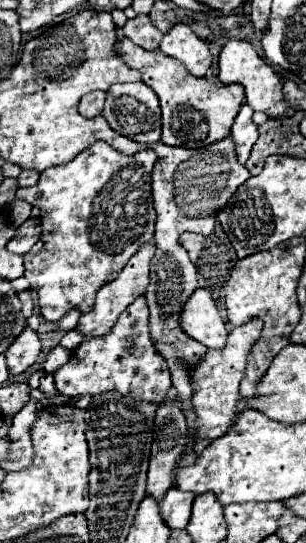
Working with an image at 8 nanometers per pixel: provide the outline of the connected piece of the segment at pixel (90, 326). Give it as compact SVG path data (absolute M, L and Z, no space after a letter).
M153 241L139 245L137 253L129 259L129 263L123 267L123 271L119 273L119 277L101 287L101 291L97 293L97 301L95 301L95 307L91 309L91 313L81 315L79 327L77 327L81 333L91 335L91 337L105 335L105 333L115 325L117 317L119 317L137 297L145 295L147 283L149 283L149 261L151 261L153 255L155 255L155 243L153 243Z

